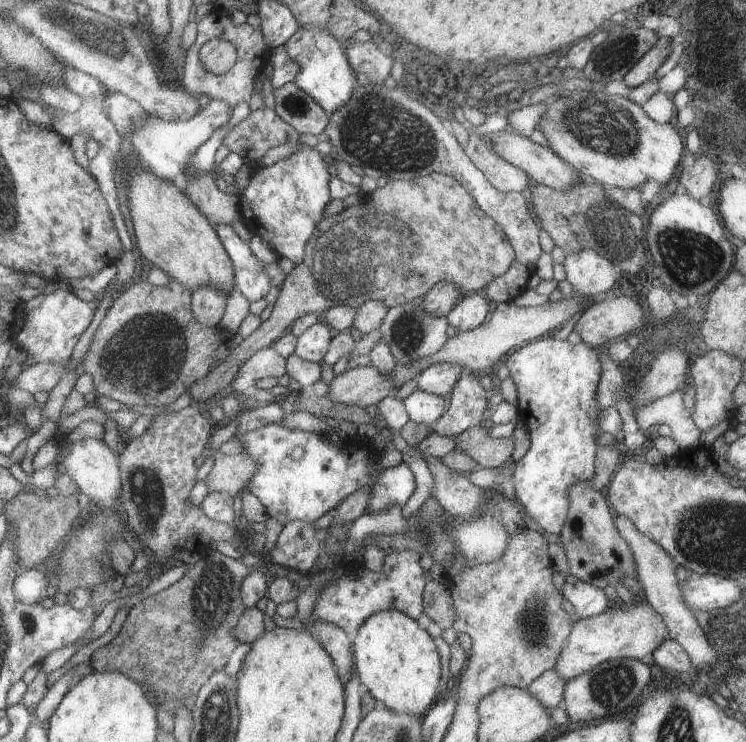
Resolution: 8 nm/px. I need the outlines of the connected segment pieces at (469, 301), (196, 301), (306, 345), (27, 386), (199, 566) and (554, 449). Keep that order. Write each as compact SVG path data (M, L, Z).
M467 294L447 318L449 324L457 326L461 332L471 332L483 326L489 312L491 312L489 300L485 300L481 294Z
M201 288L193 292L193 314L197 316L199 324L207 328L217 328L227 312L229 296L225 296L219 288Z
M325 322L315 324L313 328L309 328L297 342L297 356L319 364L321 360L325 360L325 356L329 354L331 346L333 346L333 332L331 326Z
M37 364L37 366L25 368L19 374L19 378L13 382L13 386L29 394L41 392L41 390L51 392L61 382L63 374L65 374L65 368L59 364Z
M219 550L205 552L201 560L195 566L187 566L187 572L179 582L175 582L171 588L149 596L147 600L135 604L129 608L129 614L125 618L125 624L115 640L107 644L105 648L95 650L93 666L107 674L107 672L123 672L135 682L147 682L159 700L159 708L167 708L171 714L179 706L187 706L191 712L197 706L199 692L205 688L205 684L223 668L227 668L233 652L241 646L237 638L237 626L243 618L243 614L249 610L243 600L243 582L247 576L255 574L257 568L245 566L241 560L227 558L219 554Z
M547 334L543 338L529 340L505 358L517 388L517 418L525 424L529 434L529 450L519 462L515 462L509 490L521 502L525 512L539 524L539 528L553 536L561 534L567 520L569 486L575 482L589 482L595 476L593 456L597 446L595 434L599 418L599 402L595 398L595 350L597 348L585 342L571 344L569 340L555 340L551 334Z

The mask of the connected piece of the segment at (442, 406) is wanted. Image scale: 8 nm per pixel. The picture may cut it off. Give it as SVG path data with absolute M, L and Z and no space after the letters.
M419 388L403 404L413 422L427 424L427 426L437 424L439 418L449 410L449 398L429 394Z

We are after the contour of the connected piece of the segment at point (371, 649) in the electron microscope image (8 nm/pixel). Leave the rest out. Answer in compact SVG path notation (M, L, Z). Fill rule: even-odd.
M379 612L367 620L367 624L359 630L359 636L353 638L355 656L357 656L357 672L361 676L363 688L369 690L377 702L385 702L391 710L401 714L413 714L425 718L425 714L433 708L439 694L441 684L441 656L435 646L435 636L421 626L419 620L411 618L405 612Z

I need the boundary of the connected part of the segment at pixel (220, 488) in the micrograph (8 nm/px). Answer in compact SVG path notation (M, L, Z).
M231 454L215 456L215 464L207 474L205 482L209 484L211 494L231 494L233 498L247 490L249 482L257 474L257 462L249 454Z

